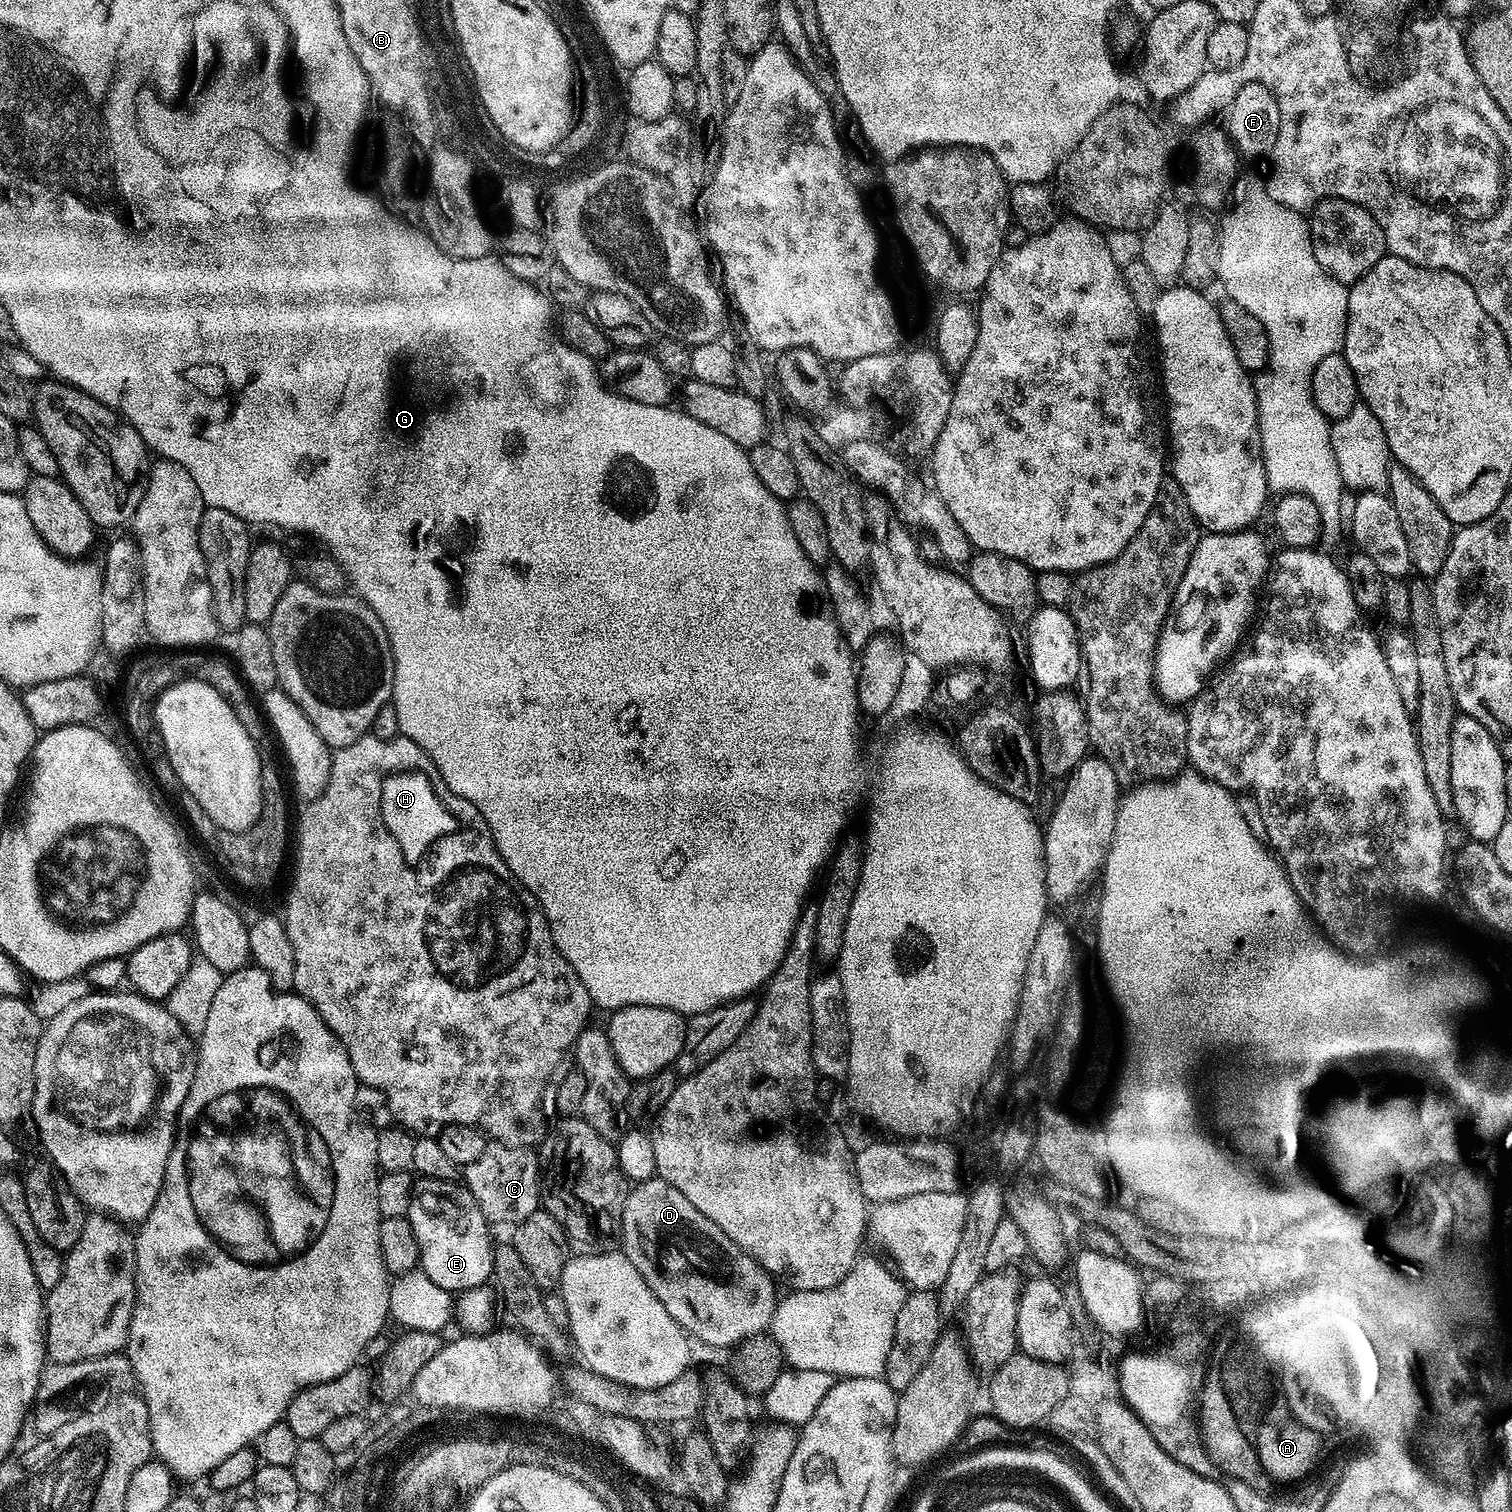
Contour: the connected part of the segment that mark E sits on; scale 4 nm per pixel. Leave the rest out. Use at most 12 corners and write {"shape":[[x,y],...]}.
{"shape":[[417,1179],[419,1271],[453,1294],[493,1279],[493,1229],[463,1183]]}

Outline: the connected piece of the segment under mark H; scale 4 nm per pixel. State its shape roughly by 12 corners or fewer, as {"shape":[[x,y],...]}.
{"shape":[[444,780],[384,788],[390,838],[426,848],[446,830],[488,830]]}

